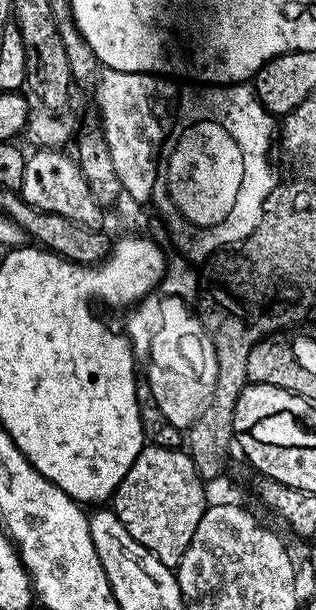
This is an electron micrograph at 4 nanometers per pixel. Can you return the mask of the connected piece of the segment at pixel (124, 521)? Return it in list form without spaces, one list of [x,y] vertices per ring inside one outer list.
[[[147,444],[137,454],[133,466],[129,466],[129,474],[121,478],[113,497],[113,511],[117,514],[121,526],[125,526],[129,535],[137,542],[141,542],[141,546],[145,546],[145,550],[149,550],[149,554],[153,554],[157,562],[175,570],[189,548],[193,534],[197,533],[198,522],[201,521],[202,515],[208,508],[209,499],[203,488],[206,488],[205,482],[197,474],[191,457],[186,451]]]

